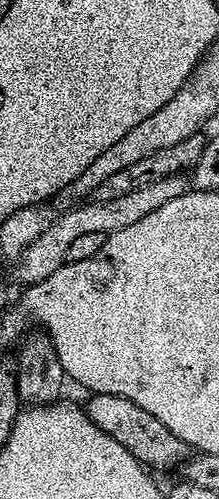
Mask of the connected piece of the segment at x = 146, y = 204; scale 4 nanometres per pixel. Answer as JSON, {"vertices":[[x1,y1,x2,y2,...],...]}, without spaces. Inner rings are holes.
{"vertices":[[177,173,168,179,148,183,148,187,136,187,136,191,128,191,128,195,119,195,117,199,108,199,107,201,90,199,85,203,78,203,67,208,70,210,55,225,53,222,46,228,35,241,31,241,17,258,17,261,19,260,18,277,22,280,21,284,27,286,40,283,44,279,48,279,48,275,52,275,52,271,56,271,66,264,68,247,76,238,88,235,91,231,107,235,115,233,130,226,131,223,136,223,139,219,144,219,144,215,152,215,152,211,156,211,156,207,164,207,164,203,169,203,172,199,184,195,188,191,186,179,183,174]]}

